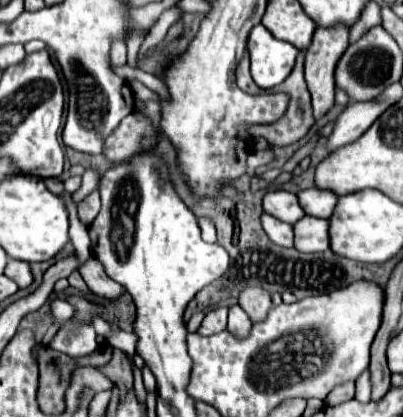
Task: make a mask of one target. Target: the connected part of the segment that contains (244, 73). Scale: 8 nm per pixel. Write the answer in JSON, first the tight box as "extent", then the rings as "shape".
{"extent":[237,53,261,93],"shape":[[[245,53],[245,57],[241,59],[241,63],[239,63],[239,67],[237,67],[237,87],[239,87],[239,89],[243,89],[245,93],[261,93],[261,87],[257,87],[257,85],[255,85],[255,81],[251,79],[247,53]]]}

